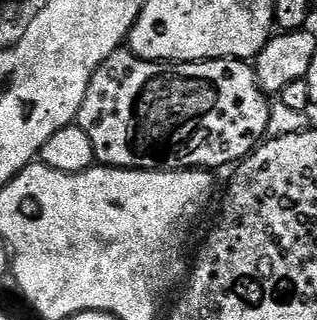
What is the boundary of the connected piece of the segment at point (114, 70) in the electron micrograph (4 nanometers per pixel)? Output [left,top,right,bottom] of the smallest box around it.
[75,48,271,171]

